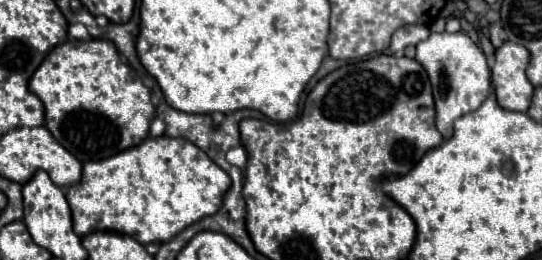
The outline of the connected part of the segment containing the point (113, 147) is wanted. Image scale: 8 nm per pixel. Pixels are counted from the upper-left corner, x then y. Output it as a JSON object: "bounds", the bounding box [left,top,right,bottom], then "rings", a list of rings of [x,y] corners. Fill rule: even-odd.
{"bounds":[28,40,154,162],"rings":[[[66,40],[44,58],[28,88],[44,104],[44,126],[80,162],[114,156],[148,136],[154,116],[150,90],[128,64],[120,62],[116,46],[108,40]]]}

